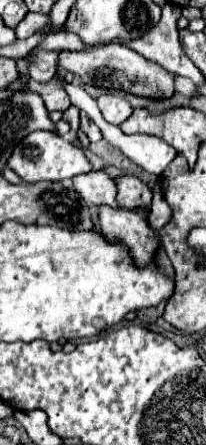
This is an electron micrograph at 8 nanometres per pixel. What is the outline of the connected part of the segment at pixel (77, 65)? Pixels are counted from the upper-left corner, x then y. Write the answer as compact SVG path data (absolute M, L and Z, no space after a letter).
M106 43L98 47L88 47L84 51L60 51L58 67L72 71L88 85L100 85L106 89L122 89L142 97L170 97L174 93L174 79L164 67L144 59L130 47L122 43Z

